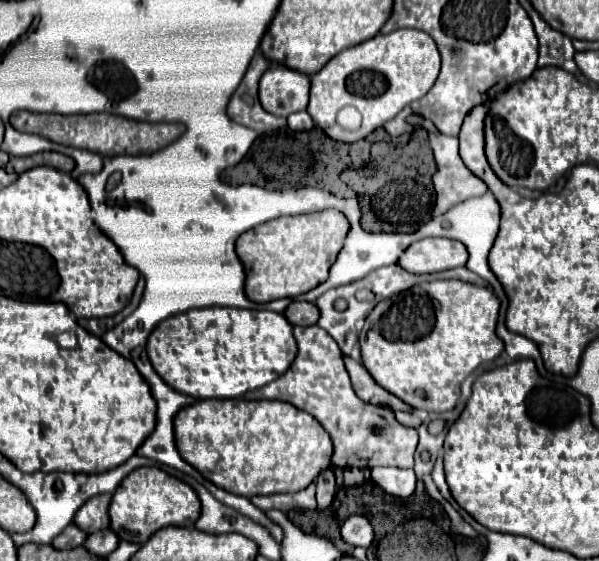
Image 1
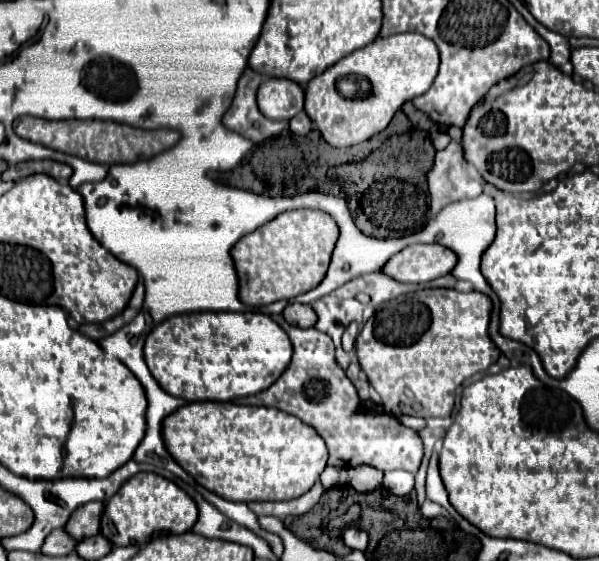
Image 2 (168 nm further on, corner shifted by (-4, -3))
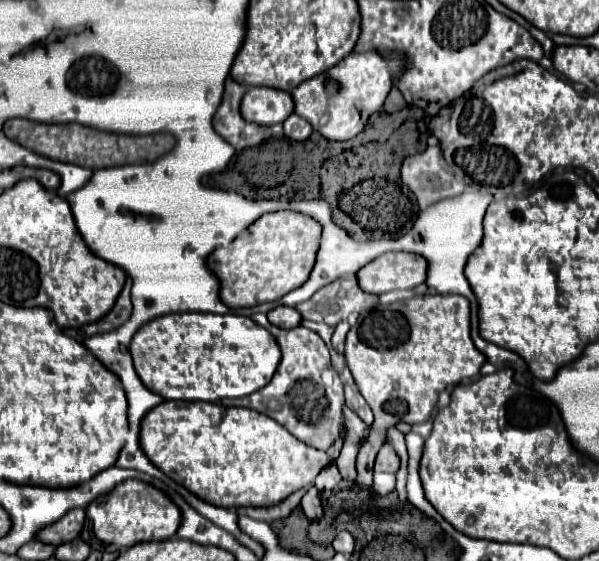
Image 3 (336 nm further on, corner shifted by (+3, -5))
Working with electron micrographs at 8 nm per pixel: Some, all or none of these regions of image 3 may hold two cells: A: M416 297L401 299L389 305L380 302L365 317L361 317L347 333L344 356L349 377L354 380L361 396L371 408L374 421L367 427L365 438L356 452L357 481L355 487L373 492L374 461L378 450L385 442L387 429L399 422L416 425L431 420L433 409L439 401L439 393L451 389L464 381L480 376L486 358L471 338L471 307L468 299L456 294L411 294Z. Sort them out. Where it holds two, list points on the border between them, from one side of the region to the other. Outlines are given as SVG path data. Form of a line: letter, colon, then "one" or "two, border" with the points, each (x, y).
A: one

